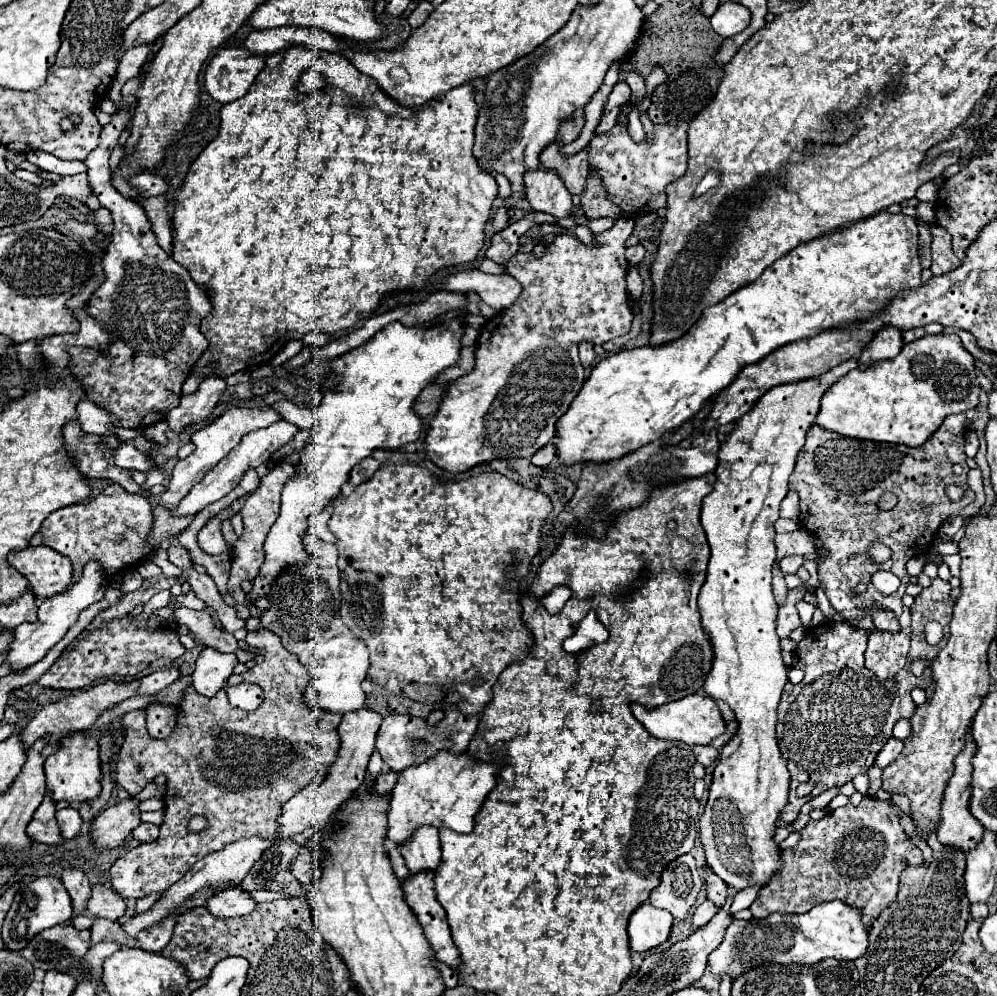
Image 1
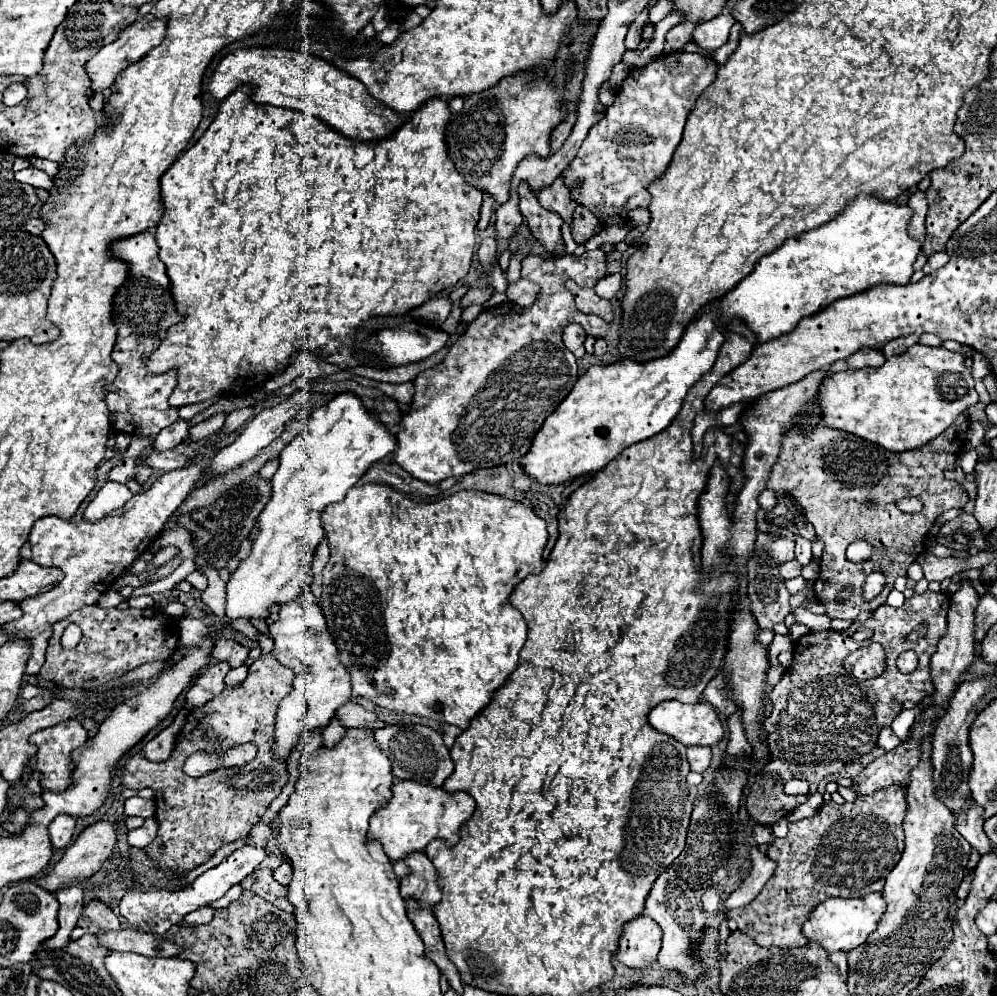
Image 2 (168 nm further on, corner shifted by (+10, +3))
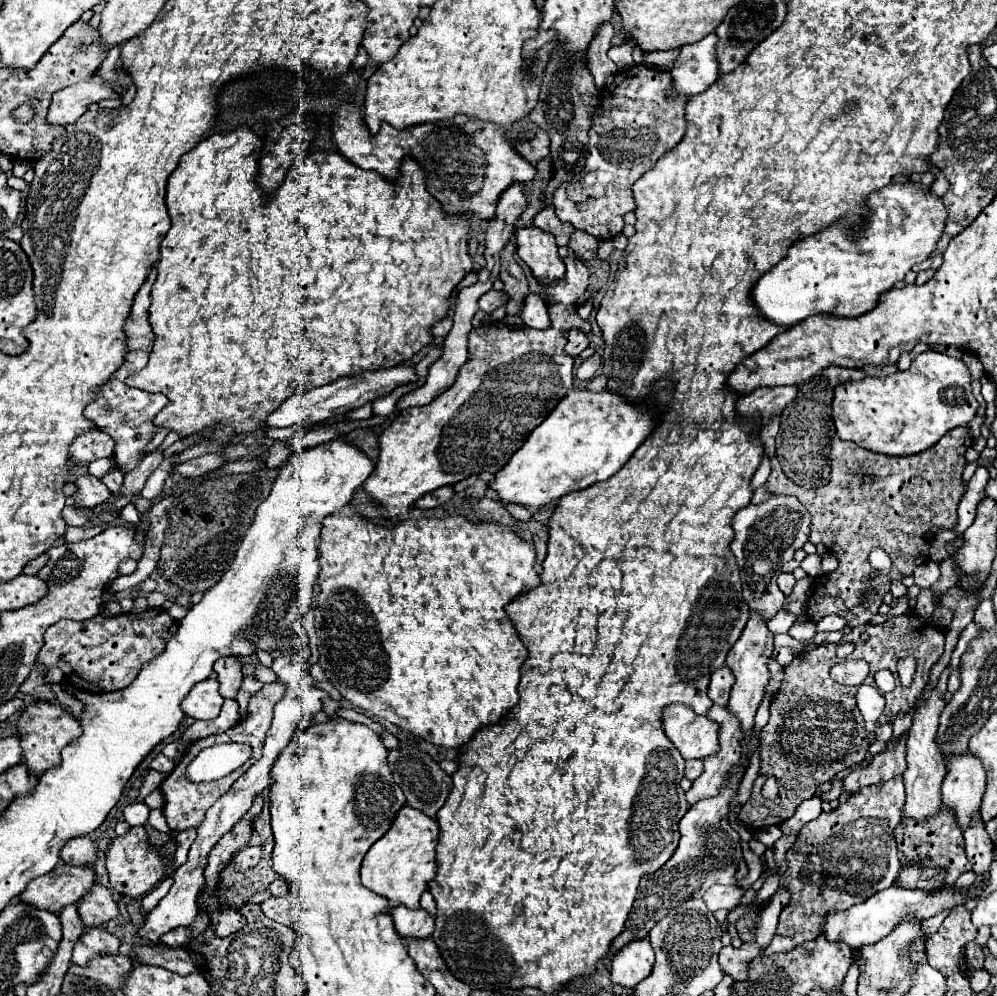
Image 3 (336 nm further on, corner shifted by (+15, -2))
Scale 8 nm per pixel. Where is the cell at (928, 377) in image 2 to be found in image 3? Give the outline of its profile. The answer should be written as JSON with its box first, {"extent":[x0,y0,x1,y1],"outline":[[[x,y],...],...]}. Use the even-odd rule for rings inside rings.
{"extent":[831,351,979,455],"outline":[[[927,351],[917,355],[907,371],[897,371],[887,377],[865,377],[863,381],[837,385],[831,407],[839,439],[853,441],[859,447],[883,455],[915,455],[935,445],[947,431],[959,425],[967,425],[975,417],[979,403],[971,393],[971,375],[963,361],[943,355],[939,351]]]}

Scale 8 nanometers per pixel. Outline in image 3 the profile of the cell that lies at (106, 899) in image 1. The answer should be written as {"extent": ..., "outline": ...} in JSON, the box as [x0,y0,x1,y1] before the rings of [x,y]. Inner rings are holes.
{"extent":[73,927,121,965],"outline":[[[91,927],[79,937],[77,945],[73,947],[73,963],[87,965],[93,953],[117,953],[119,945],[121,945],[119,939],[113,933],[109,933],[107,929]]]}

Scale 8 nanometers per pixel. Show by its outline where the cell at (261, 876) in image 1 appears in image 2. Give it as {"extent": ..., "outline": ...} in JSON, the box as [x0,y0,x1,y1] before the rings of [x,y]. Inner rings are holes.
{"extent":[240,868,294,912],"outline":[[[262,868],[258,872],[252,872],[240,884],[242,884],[242,888],[256,892],[260,898],[264,898],[266,902],[274,904],[280,910],[286,910],[286,912],[292,912],[294,910],[294,906],[286,898],[286,894],[288,894],[286,886],[278,884],[268,868]]]}

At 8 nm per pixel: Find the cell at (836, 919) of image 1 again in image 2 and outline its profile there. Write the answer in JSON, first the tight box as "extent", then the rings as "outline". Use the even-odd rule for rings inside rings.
{"extent":[802,892,886,952],"outline":[[[880,892],[864,896],[864,898],[854,898],[854,900],[828,898],[812,910],[812,916],[804,924],[802,930],[810,942],[818,942],[830,952],[834,952],[834,950],[848,952],[866,942],[870,932],[874,932],[874,928],[878,926],[878,920],[882,918],[884,910],[886,910],[886,900],[882,900]]]}

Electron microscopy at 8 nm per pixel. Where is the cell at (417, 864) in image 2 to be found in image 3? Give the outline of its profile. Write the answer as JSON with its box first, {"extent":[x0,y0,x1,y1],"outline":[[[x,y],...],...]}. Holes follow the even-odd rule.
{"extent":[393,905,433,939],"outline":[[[397,905],[393,911],[393,921],[397,933],[403,937],[419,937],[425,939],[433,933],[433,915],[425,909],[407,909],[405,905]]]}

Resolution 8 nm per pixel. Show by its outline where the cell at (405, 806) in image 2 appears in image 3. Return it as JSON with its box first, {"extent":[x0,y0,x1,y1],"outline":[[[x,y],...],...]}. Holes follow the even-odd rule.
{"extent":[361,805,437,909],"outline":[[[403,805],[387,833],[379,841],[375,841],[375,845],[365,853],[361,865],[361,883],[371,891],[387,897],[391,909],[399,903],[407,905],[409,909],[417,909],[421,893],[427,889],[427,883],[437,875],[437,841],[437,821],[419,809]]]}

